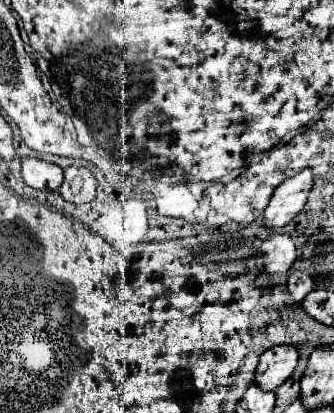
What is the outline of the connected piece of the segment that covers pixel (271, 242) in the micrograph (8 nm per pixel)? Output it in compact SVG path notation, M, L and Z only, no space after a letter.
M271 234L259 246L257 256L261 256L261 270L281 274L293 266L297 258L297 248L289 234Z

